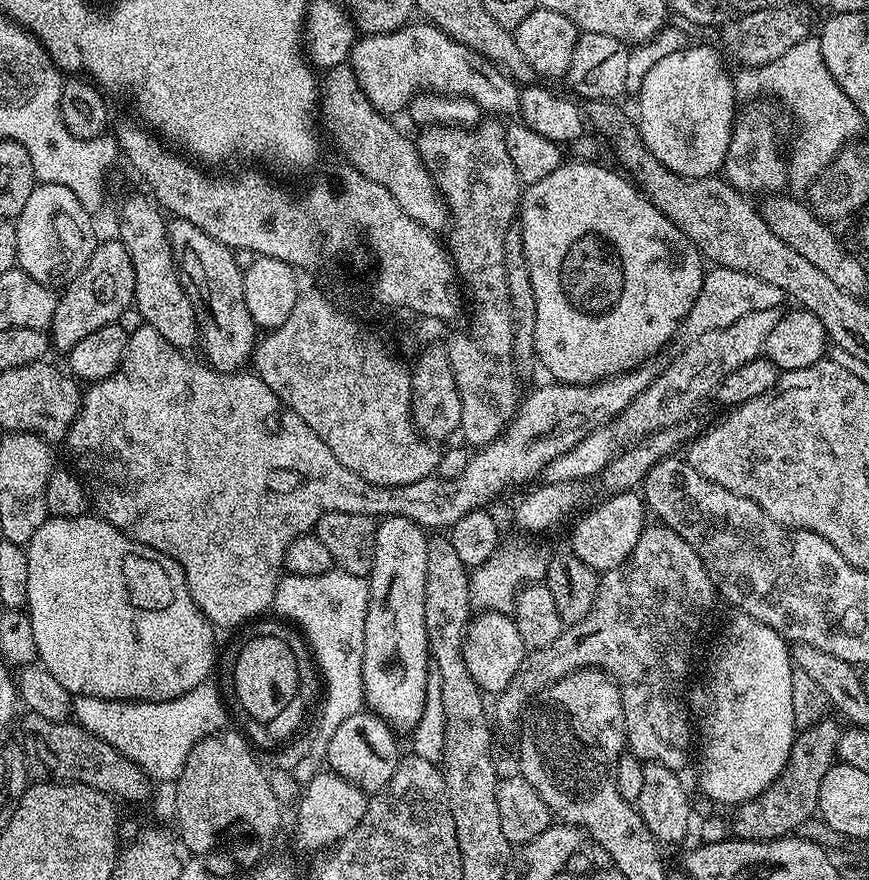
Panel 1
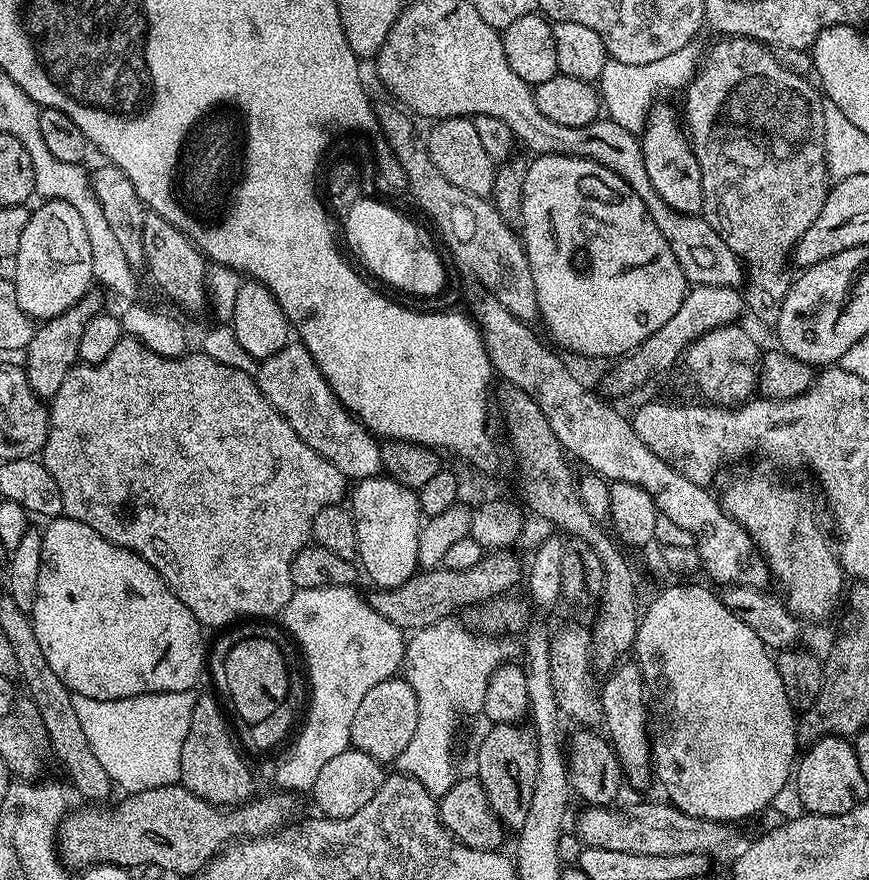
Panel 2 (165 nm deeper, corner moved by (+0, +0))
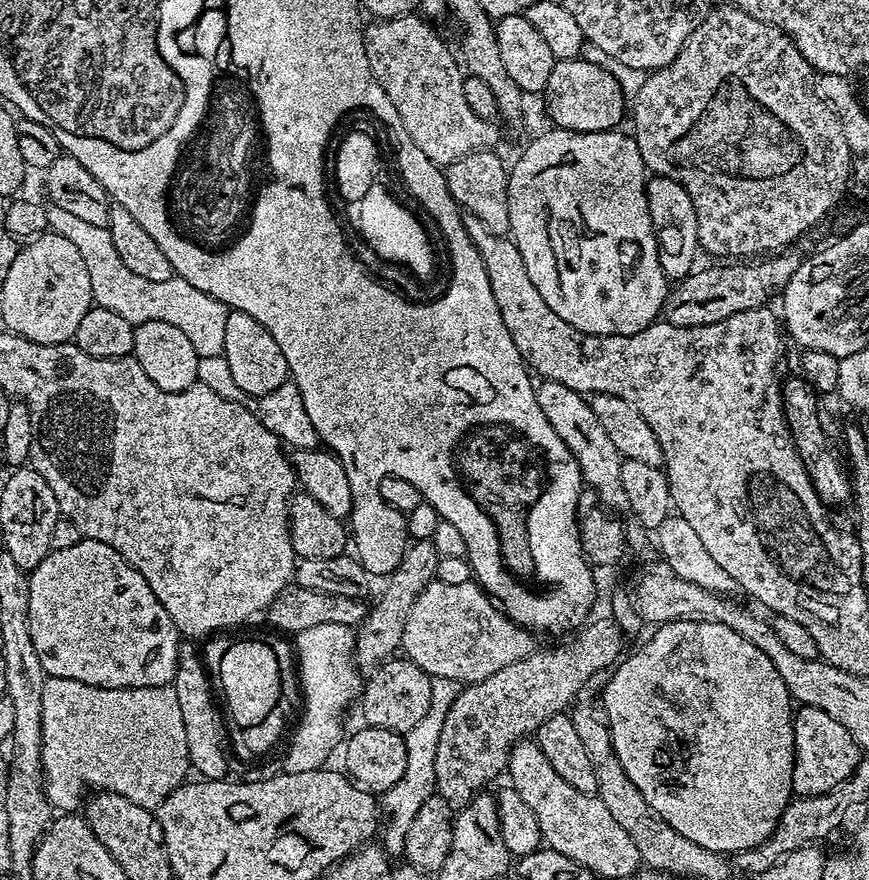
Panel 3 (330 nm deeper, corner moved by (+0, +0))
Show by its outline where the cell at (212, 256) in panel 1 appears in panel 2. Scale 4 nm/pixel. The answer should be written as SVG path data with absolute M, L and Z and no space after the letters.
M148 212L142 226L142 246L144 247L144 264L152 275L152 280L173 300L181 304L188 312L196 312L206 304L206 277L210 268L206 257L196 245L189 240L166 218Z

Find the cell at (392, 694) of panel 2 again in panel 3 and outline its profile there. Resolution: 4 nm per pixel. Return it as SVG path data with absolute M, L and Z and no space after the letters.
M389 658L371 673L372 676L363 681L362 695L358 705L364 711L365 725L394 730L401 734L412 731L430 708L431 682L433 677L427 676L413 660L407 658Z

